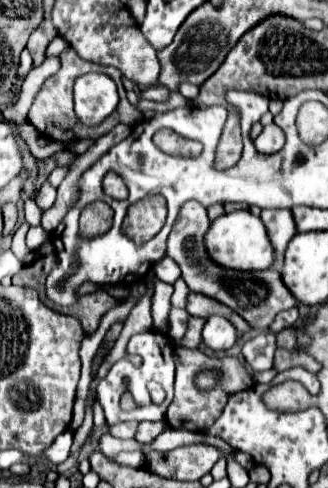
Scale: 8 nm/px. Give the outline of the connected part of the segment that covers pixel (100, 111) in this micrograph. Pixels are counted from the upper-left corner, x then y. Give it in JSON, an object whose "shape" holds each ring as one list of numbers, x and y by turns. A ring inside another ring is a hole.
{"shape":[[85,74,75,80,75,112,89,112,89,120,101,124,119,102,115,82,105,74]]}

